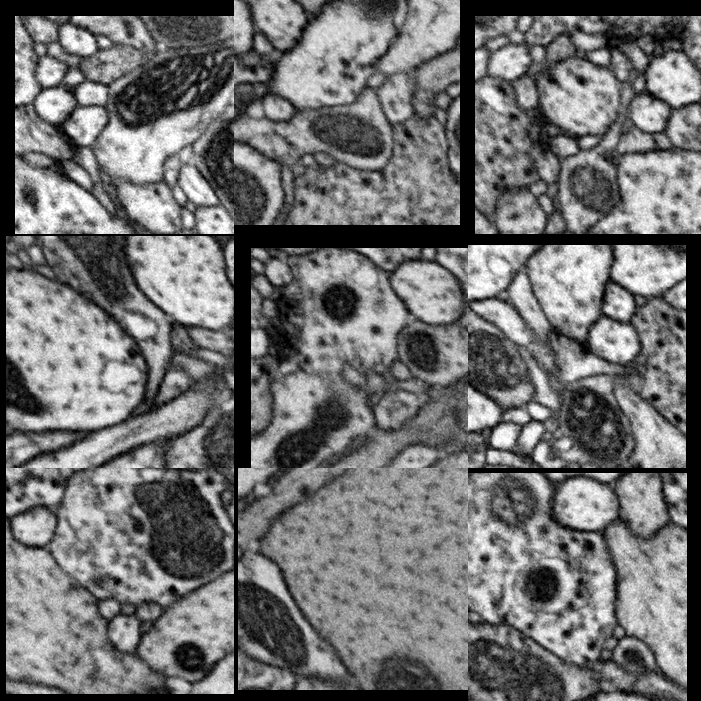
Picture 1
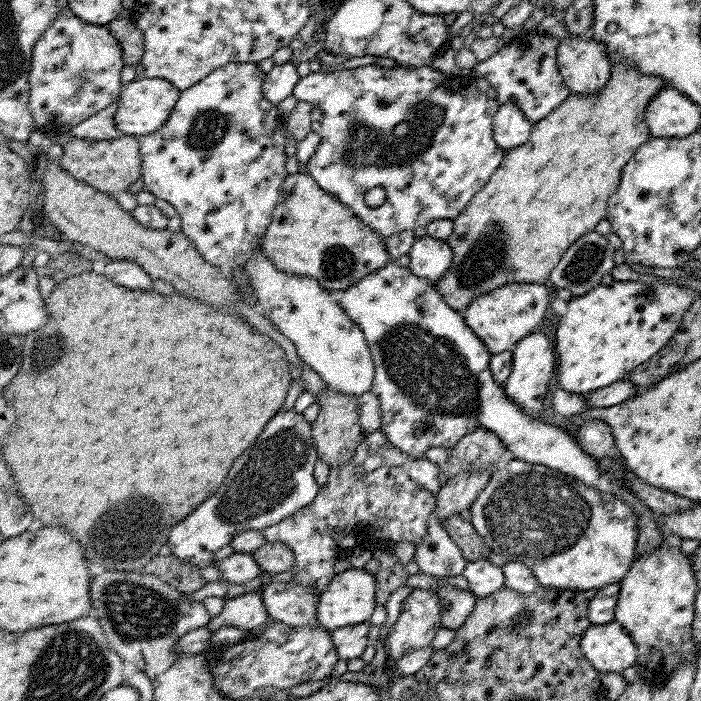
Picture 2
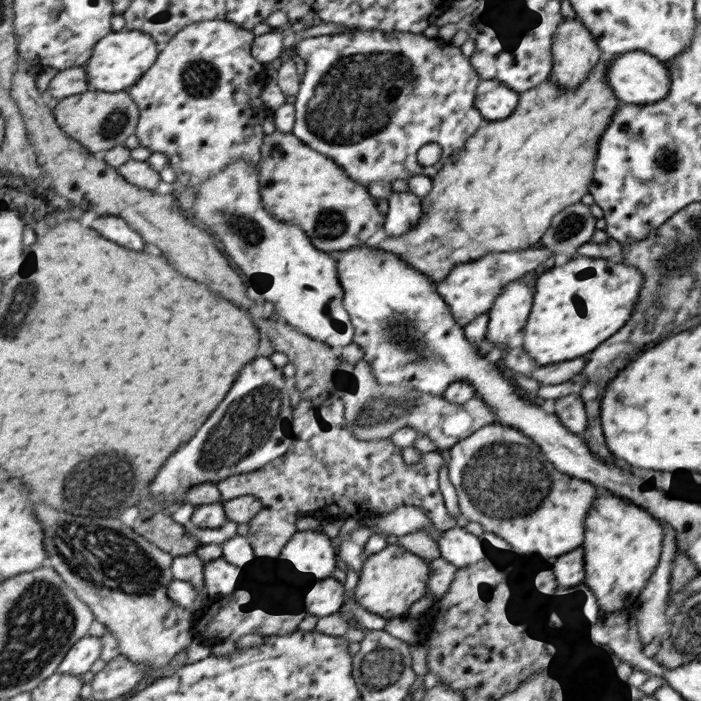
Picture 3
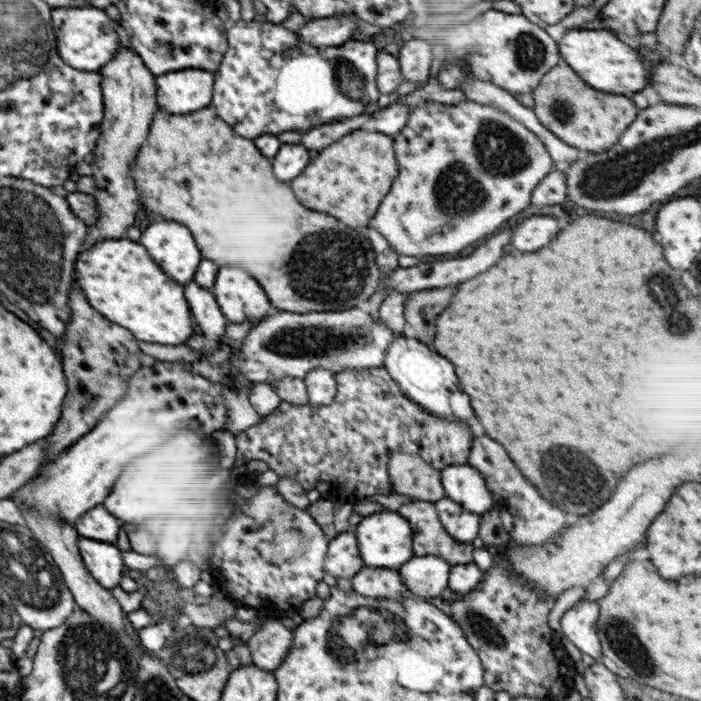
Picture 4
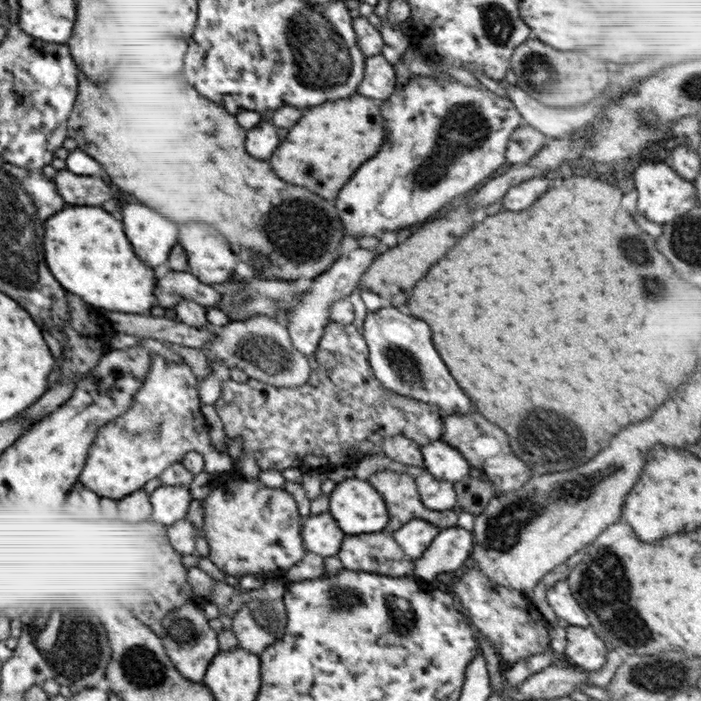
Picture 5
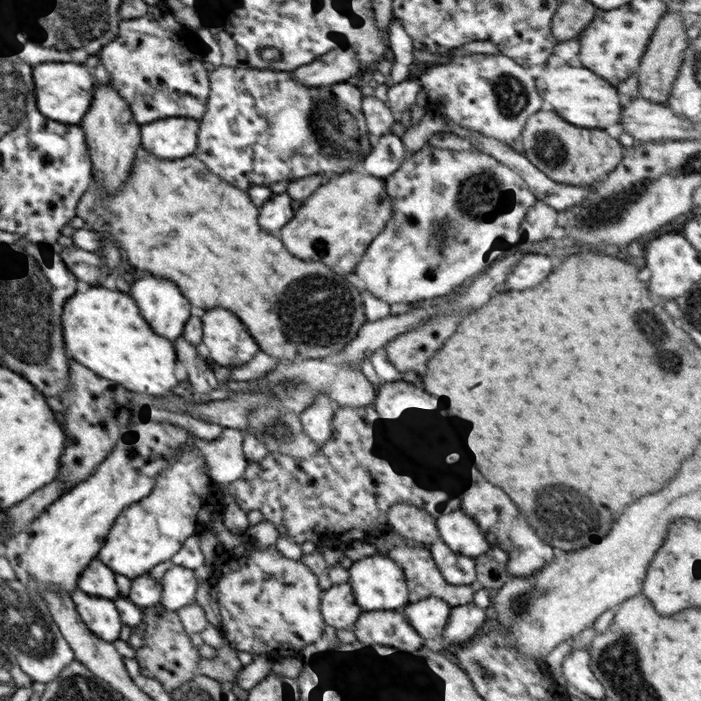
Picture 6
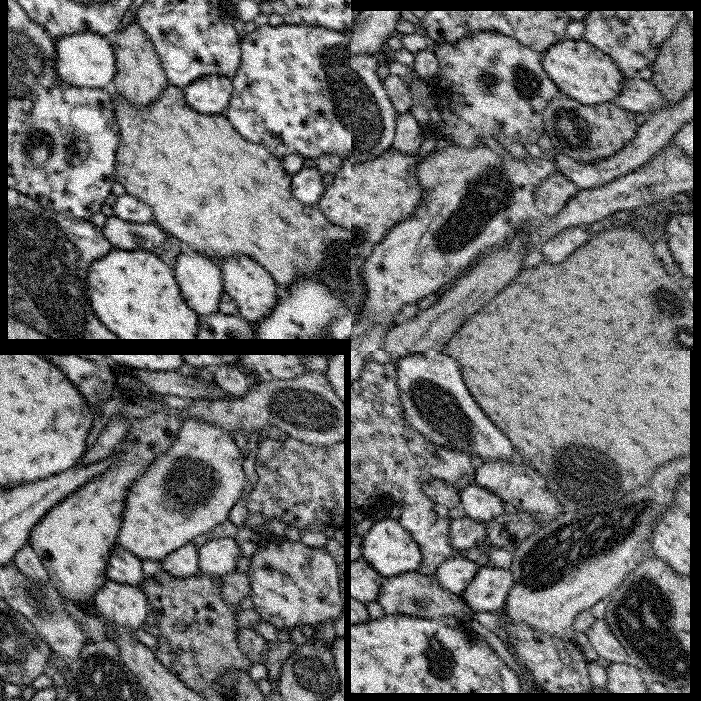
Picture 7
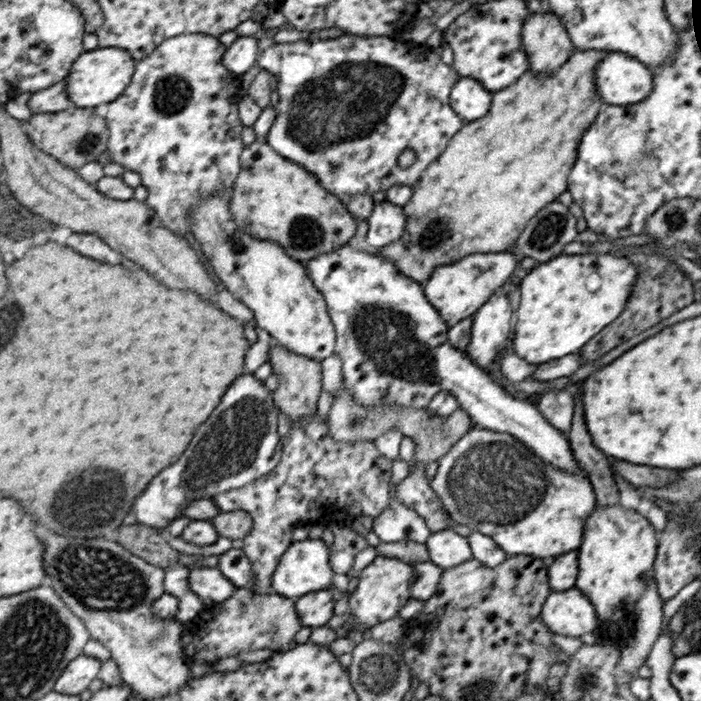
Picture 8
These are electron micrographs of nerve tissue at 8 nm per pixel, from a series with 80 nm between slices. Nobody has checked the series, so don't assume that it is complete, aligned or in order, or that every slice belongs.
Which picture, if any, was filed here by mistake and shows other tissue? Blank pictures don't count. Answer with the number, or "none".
none

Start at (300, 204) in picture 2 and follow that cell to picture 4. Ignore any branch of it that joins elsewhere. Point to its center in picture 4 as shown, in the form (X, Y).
(349, 180)

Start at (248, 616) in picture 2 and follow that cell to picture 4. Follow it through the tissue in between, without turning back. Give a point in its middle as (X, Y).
(427, 576)

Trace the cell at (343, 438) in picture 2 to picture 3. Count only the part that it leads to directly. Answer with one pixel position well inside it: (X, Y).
(315, 364)

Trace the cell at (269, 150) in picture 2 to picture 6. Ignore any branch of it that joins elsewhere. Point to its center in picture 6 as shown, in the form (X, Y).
(487, 93)

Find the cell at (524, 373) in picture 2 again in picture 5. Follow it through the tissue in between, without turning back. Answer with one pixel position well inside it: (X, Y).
(152, 235)

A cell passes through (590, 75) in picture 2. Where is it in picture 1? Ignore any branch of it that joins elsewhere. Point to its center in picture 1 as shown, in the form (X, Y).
(643, 506)

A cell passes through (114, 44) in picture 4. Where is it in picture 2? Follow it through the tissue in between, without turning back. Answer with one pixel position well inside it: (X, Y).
(672, 115)

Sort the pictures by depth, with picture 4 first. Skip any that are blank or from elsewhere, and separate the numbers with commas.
4, 6, 5, 7, 1, 3, 8, 2

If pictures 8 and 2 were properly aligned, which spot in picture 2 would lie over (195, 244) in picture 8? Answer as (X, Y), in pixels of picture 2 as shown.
(235, 273)

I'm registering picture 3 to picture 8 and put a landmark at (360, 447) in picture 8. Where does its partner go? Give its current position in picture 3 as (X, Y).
(372, 440)

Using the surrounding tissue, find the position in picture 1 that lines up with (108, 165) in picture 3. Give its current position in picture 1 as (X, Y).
(430, 396)

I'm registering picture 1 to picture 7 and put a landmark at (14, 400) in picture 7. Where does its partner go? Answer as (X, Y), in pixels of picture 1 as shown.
(71, 352)

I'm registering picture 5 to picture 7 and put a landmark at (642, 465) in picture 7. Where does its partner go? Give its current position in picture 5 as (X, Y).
(608, 431)

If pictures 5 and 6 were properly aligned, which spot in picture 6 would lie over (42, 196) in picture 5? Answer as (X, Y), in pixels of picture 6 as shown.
(56, 277)

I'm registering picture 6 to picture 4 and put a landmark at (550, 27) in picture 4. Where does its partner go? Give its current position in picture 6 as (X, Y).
(532, 66)

